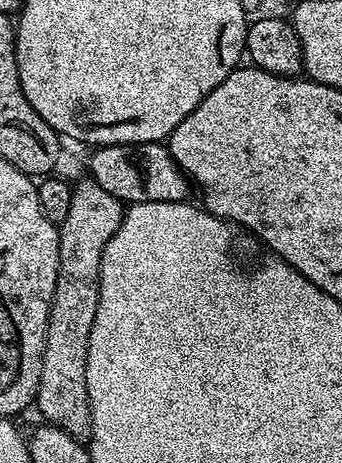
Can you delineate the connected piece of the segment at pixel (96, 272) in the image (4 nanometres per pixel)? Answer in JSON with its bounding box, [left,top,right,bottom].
[35,179,123,441]

